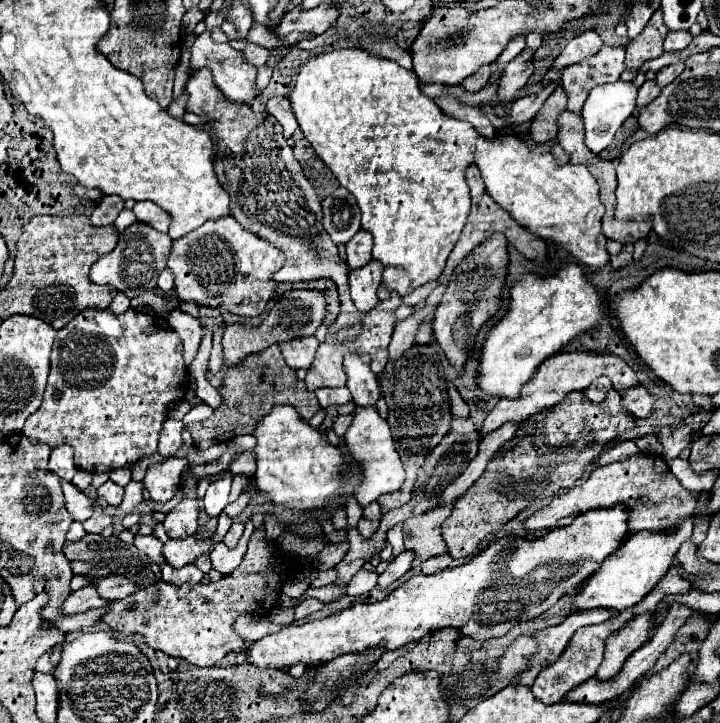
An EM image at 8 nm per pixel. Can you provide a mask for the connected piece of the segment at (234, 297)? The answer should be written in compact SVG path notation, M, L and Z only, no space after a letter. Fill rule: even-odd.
M227 215L207 221L199 229L173 241L167 267L175 275L175 291L181 301L253 317L259 315L273 297L275 281L271 281L271 275L279 271L283 259L277 247L243 229L235 217Z

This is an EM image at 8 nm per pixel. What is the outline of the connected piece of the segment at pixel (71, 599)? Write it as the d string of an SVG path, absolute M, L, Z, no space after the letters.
M81 587L77 591L71 591L69 597L65 599L65 603L61 605L61 613L63 615L75 615L75 613L83 613L87 609L93 609L93 607L101 607L105 605L107 601L99 599L95 587Z

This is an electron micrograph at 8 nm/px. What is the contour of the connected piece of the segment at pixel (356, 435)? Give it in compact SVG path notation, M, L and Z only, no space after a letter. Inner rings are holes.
M357 407L351 427L345 433L345 443L353 455L355 461L363 463L363 481L355 489L355 497L362 509L365 509L371 501L379 497L379 493L393 493L399 491L405 481L405 471L399 459L399 453L395 451L393 437L389 431L389 425L385 419L379 417L375 407ZM367 477L369 477L369 489L367 489Z

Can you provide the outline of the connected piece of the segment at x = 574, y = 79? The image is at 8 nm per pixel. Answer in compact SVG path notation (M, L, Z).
M603 45L597 55L585 59L581 63L573 63L563 69L561 85L569 95L571 113L581 115L581 107L587 99L587 93L603 83L619 81L625 65L625 47L609 47Z

